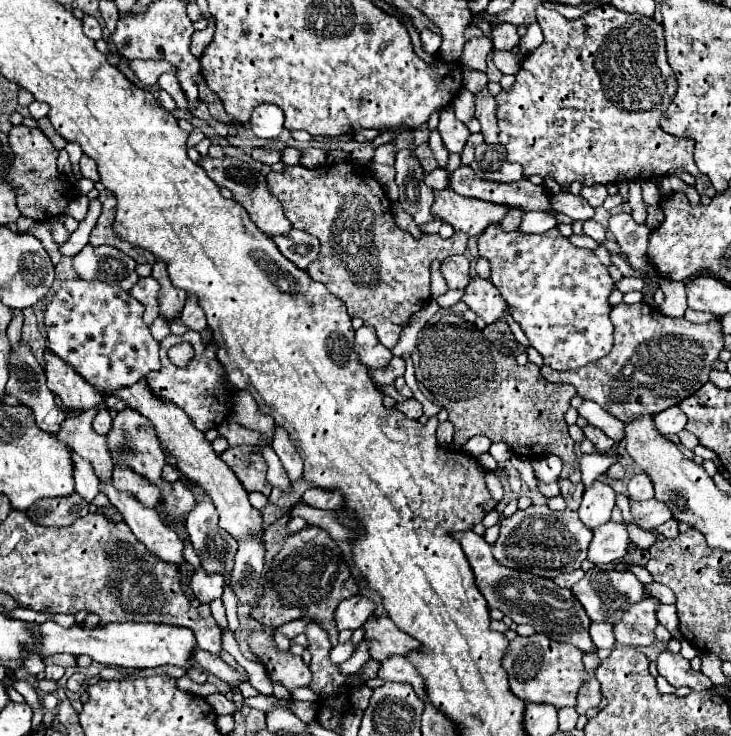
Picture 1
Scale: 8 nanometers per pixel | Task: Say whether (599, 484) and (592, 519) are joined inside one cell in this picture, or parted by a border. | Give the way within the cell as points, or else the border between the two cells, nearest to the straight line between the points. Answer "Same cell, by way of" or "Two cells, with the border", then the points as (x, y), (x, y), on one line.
Same cell, by way of (597, 502)

